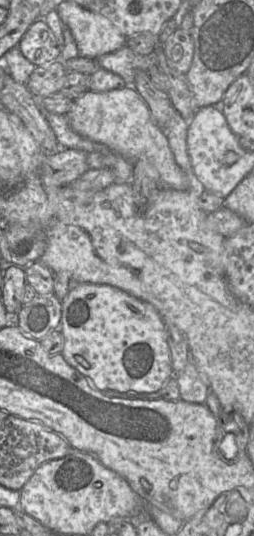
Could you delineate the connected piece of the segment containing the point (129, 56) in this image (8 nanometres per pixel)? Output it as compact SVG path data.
M127 44L114 52L101 55L95 60L101 68L122 77L127 86L133 86L136 70L148 71L150 67L157 65L154 53L140 55Z

